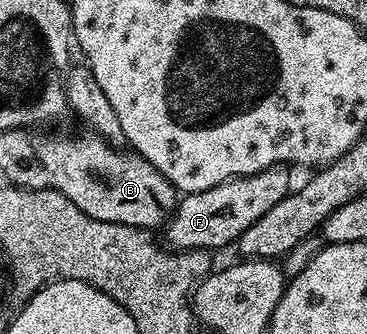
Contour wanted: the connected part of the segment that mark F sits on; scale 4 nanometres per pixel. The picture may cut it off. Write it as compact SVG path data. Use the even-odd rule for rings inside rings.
M285 165L274 166L246 178L230 178L204 192L185 195L165 223L165 241L178 252L211 252L229 242L230 245L237 243L239 236L252 228L272 204L280 204L280 200L291 193L289 173L291 171Z

